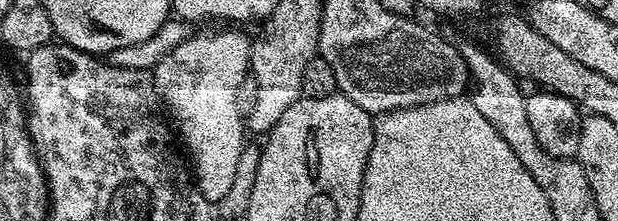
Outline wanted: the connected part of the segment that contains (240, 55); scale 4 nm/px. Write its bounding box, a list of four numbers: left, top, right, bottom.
[154,31,250,205]

